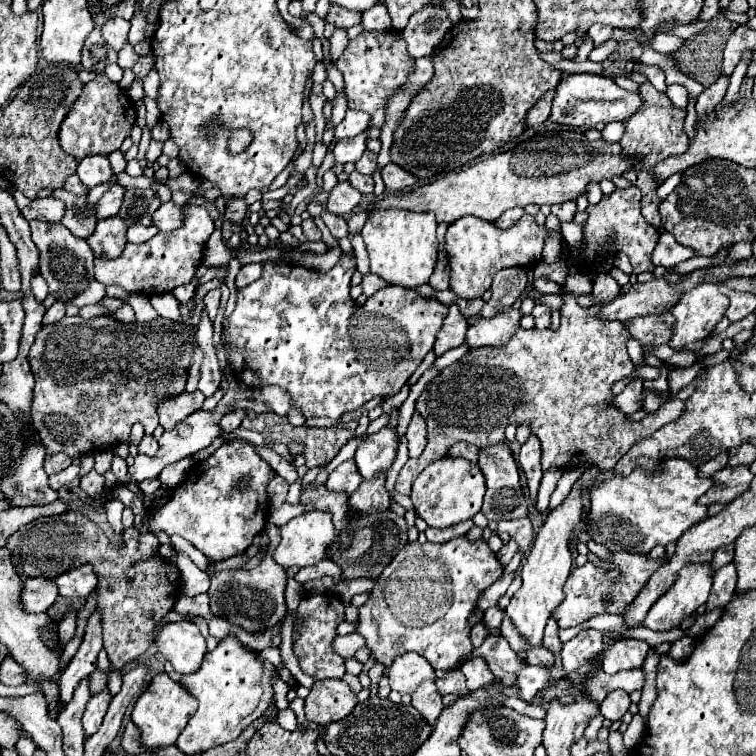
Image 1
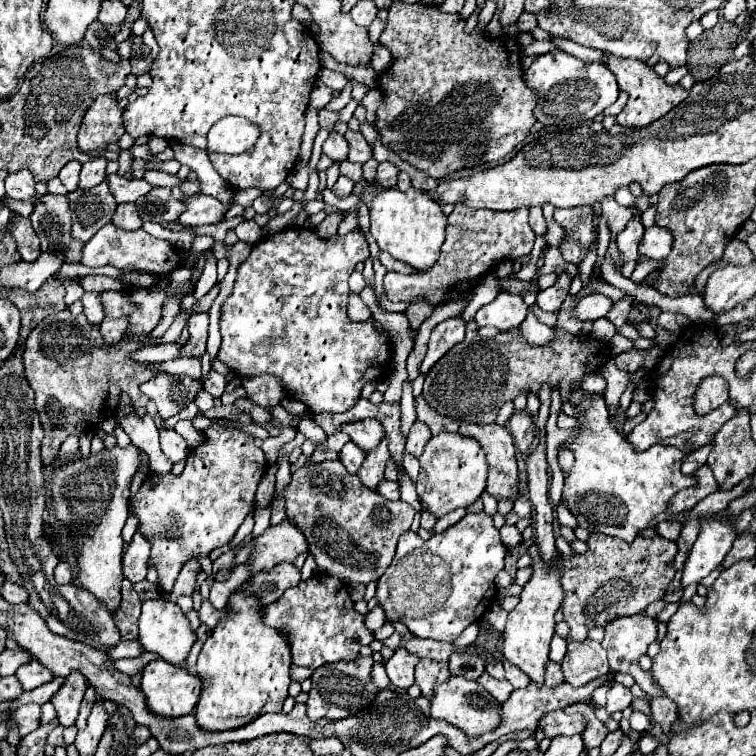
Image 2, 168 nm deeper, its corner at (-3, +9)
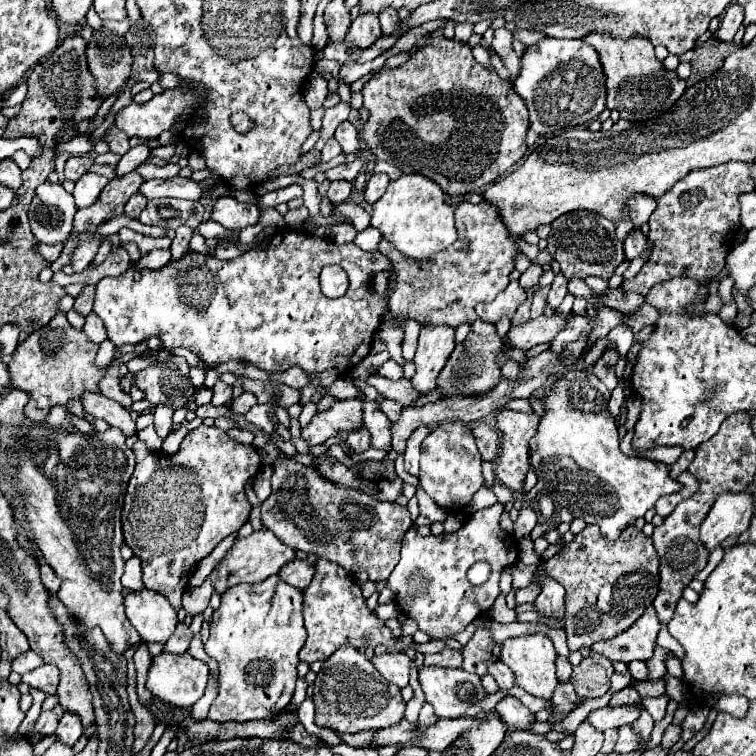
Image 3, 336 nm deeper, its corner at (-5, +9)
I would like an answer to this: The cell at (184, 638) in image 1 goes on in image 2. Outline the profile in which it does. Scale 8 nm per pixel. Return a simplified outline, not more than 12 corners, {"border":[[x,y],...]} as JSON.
{"border":[[143,602],[139,642],[181,664],[197,632],[177,604]]}

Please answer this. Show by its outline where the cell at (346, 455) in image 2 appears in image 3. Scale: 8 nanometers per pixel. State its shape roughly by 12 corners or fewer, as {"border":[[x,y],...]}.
{"border":[[357,428],[347,436],[349,446],[361,454],[371,444],[371,434]]}

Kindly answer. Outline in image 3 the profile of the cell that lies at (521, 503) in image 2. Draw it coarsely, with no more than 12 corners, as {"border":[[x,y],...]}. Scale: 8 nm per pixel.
{"border":[[499,410],[495,478],[521,494],[539,416]]}

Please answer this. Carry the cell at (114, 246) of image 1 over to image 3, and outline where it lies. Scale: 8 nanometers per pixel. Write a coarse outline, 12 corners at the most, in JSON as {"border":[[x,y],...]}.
{"border":[[139,194],[131,196],[125,204],[125,214],[137,218],[147,204],[147,198]]}

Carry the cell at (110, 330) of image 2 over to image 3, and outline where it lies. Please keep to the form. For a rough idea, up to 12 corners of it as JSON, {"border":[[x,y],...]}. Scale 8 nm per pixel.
{"border":[[109,340],[101,344],[95,364],[107,368],[113,362],[115,346]]}

